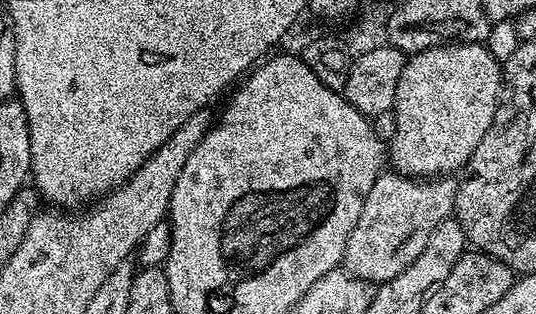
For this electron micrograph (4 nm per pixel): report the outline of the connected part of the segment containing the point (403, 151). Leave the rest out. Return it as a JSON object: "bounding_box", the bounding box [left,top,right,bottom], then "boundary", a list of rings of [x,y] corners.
{"bounding_box":[389,44,504,179],"boundary":[[[486,44],[478,45],[438,45],[432,49],[426,49],[420,53],[408,56],[403,62],[403,70],[397,82],[396,97],[393,108],[393,116],[395,115],[395,134],[392,135],[391,141],[389,137],[389,161],[391,161],[398,172],[416,179],[435,179],[440,175],[451,175],[454,169],[462,170],[467,164],[467,160],[473,155],[473,151],[477,147],[477,143],[481,143],[481,139],[485,139],[485,131],[489,131],[489,127],[495,118],[495,110],[499,108],[501,94],[499,88],[504,88],[503,70],[501,63],[497,59],[493,59],[493,55],[487,49]]]}

